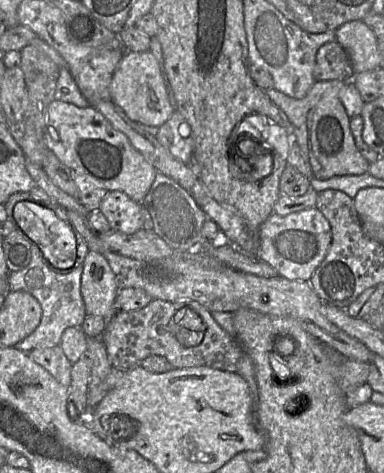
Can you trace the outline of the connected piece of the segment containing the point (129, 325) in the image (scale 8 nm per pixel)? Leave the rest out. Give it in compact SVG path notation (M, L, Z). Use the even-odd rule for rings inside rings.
M153 299L139 310L116 311L107 319L101 339L112 366L124 371L140 366L149 356L160 356L175 368L206 366L237 372L238 363L245 353L238 340L216 322L211 312L192 300L169 302Z

